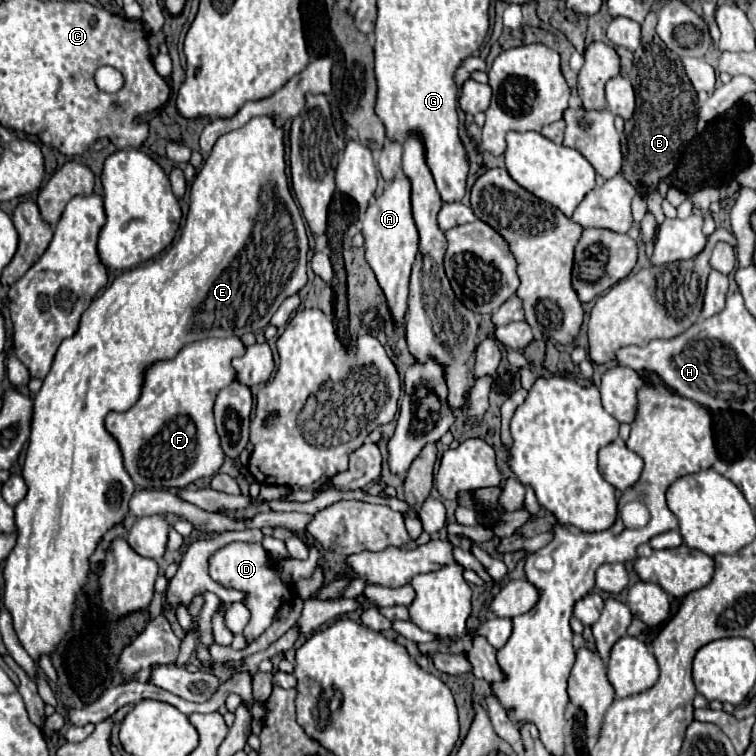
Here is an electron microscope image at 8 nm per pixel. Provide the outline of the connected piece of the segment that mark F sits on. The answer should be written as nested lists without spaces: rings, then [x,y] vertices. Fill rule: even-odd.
[[[237,336],[189,344],[173,360],[153,364],[145,372],[145,384],[133,408],[107,414],[105,428],[117,440],[135,486],[185,488],[203,476],[217,474],[225,456],[213,424],[213,402],[217,392],[235,380],[231,360],[243,352],[245,346]]]

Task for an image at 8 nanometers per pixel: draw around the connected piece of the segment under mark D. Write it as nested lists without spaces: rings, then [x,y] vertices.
[[[233,542],[221,550],[217,550],[209,560],[209,574],[215,582],[219,582],[223,588],[239,590],[245,594],[243,604],[251,612],[251,620],[247,628],[243,630],[245,638],[253,642],[257,636],[261,636],[273,622],[273,616],[281,610],[281,606],[293,598],[291,584],[283,582],[279,576],[277,566],[267,566],[269,556],[263,550],[261,544],[247,544],[247,542]]]

